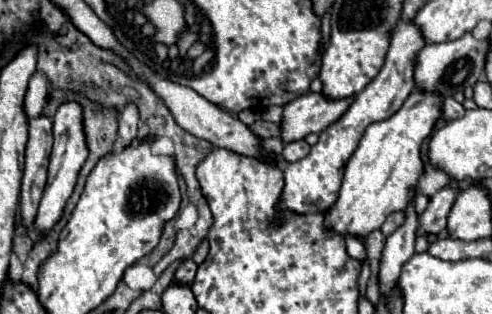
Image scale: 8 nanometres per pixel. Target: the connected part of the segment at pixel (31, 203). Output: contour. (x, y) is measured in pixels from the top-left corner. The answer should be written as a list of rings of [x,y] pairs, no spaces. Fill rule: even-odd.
[[[37,116],[29,120],[29,140],[25,150],[25,170],[21,182],[21,220],[31,228],[37,214],[37,204],[41,200],[45,180],[47,180],[47,162],[53,144],[51,118]]]

